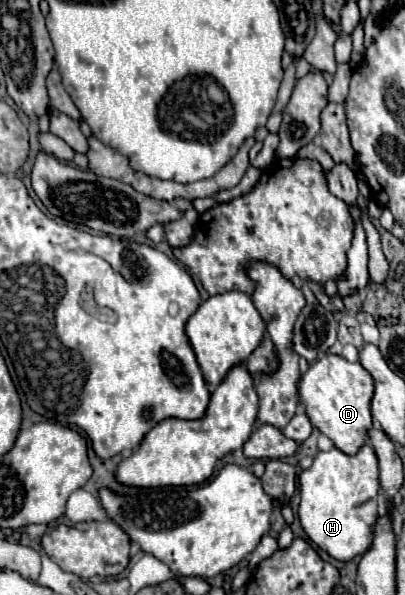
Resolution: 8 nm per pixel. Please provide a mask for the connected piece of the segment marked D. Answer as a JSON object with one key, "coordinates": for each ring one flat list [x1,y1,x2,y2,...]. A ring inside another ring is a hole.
{"coordinates":[[322,355,310,363,300,381,300,401,306,405,306,413,314,427,318,427,334,445,346,455,356,455,368,441,372,427,370,399,374,395,374,379,360,363,350,363,338,355]]}

